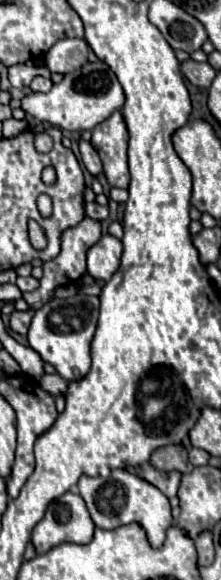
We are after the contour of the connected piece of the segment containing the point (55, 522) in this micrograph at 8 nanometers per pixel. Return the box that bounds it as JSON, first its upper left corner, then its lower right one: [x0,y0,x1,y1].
[32,492,94,554]

